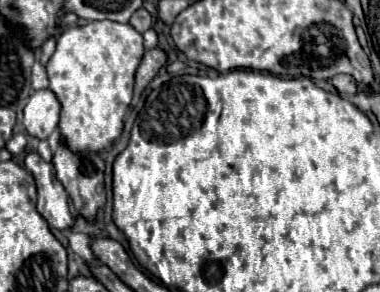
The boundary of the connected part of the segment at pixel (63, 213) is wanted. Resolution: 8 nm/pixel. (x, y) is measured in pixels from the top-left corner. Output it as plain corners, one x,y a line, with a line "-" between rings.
29,151
25,157
25,167
33,173
33,179
37,183
37,211
41,213
41,217
59,231
69,231
73,225
73,213
67,205
69,195
61,181
57,181
53,165
41,161
35,151

